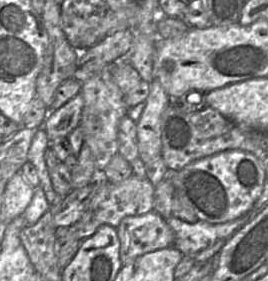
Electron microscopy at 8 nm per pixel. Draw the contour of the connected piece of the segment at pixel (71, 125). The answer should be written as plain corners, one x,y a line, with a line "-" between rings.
80,92
57,110
51,110
42,128
46,131
49,142
61,137
68,137
80,125
84,97

